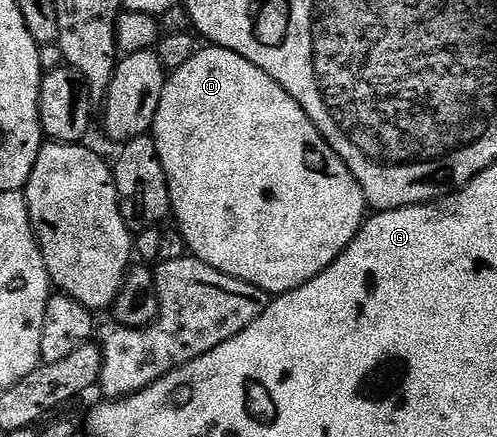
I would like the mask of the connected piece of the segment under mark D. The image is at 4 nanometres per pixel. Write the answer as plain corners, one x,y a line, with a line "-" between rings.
219,47
197,48
190,63
185,63
183,67
171,70
167,74
150,136
156,142
158,159
168,180
168,198
172,204
170,213
173,218
176,216
176,225
180,228
185,243
188,244
187,252
234,279
258,287
264,293
269,295
289,293
291,289
297,289
307,281
312,281
326,267
336,262
337,257
344,252
346,246
355,239
358,231
364,226
366,220
364,186
356,182
356,176
349,171
342,158
328,146
324,136
317,131
316,125
306,115
306,111
302,111
296,100
278,82
270,79
266,71
254,67
254,63
242,59
242,55
234,51

